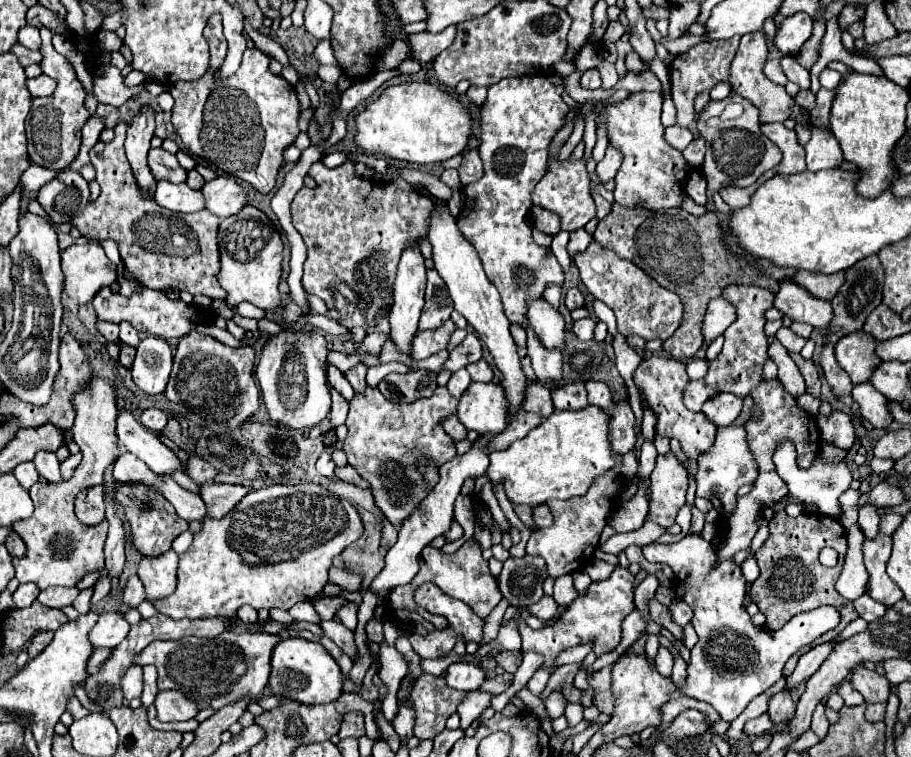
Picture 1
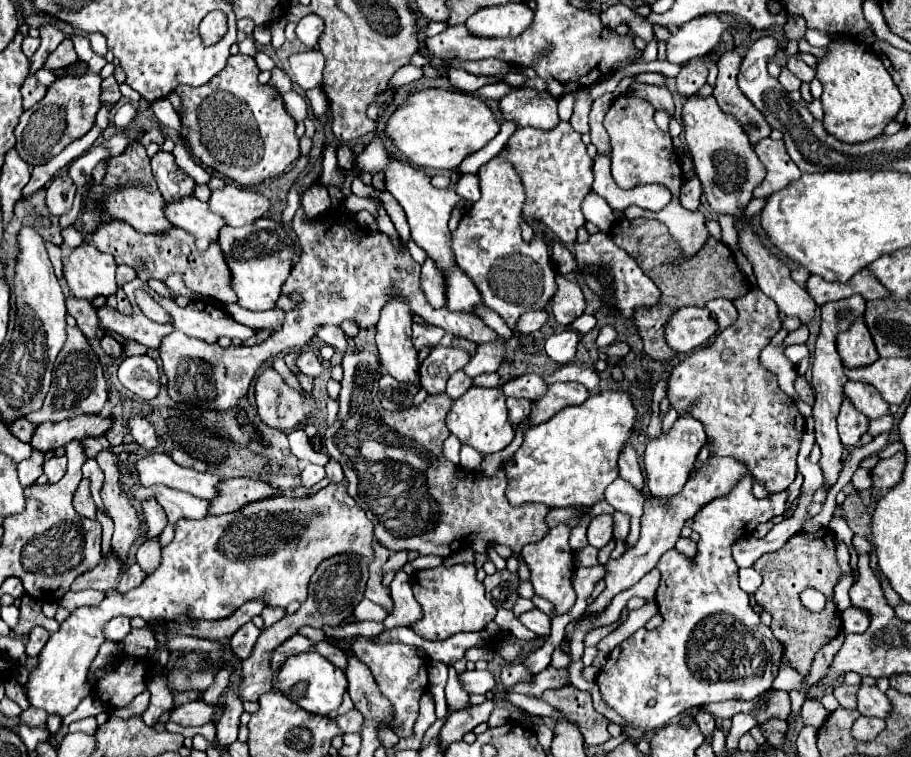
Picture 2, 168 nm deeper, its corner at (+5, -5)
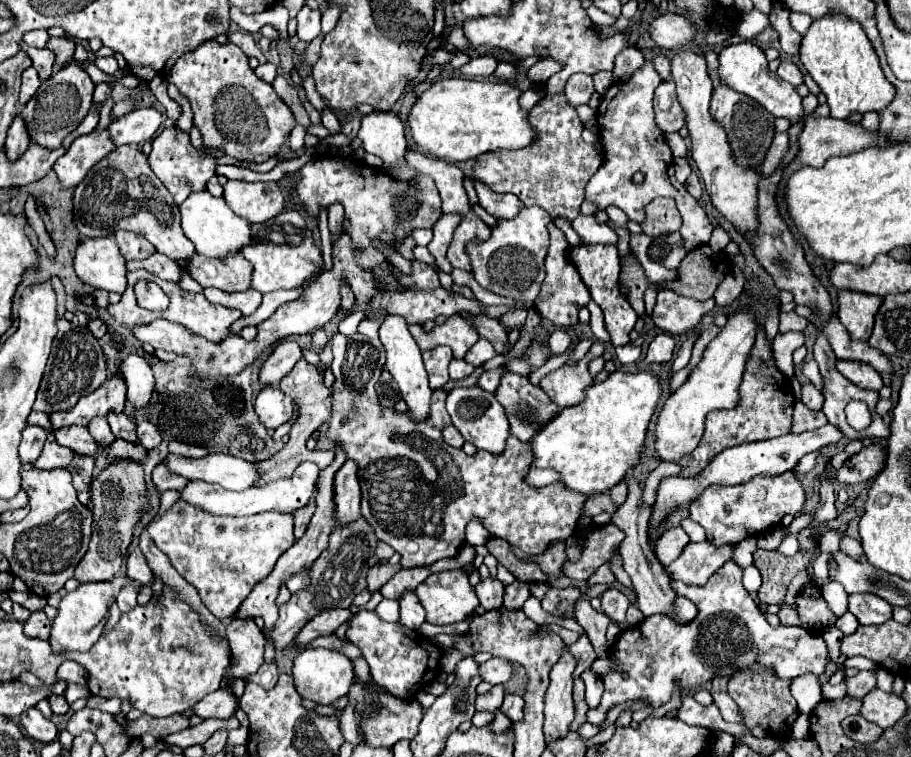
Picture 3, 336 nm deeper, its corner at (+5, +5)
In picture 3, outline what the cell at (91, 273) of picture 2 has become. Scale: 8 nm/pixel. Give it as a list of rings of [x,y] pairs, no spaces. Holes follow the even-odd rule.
[[[84,238],[76,250],[76,258],[74,258],[74,270],[78,274],[80,280],[84,280],[86,284],[100,288],[100,290],[108,290],[108,292],[118,292],[122,294],[126,290],[126,258],[120,254],[118,244],[114,242],[114,238]]]

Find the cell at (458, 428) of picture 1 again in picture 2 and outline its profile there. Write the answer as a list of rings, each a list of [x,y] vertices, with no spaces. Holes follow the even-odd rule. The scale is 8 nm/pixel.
[[[450,434],[450,436],[444,440],[444,456],[446,456],[450,462],[458,464],[458,460],[460,460],[458,452],[460,452],[460,442],[456,440],[456,436]]]

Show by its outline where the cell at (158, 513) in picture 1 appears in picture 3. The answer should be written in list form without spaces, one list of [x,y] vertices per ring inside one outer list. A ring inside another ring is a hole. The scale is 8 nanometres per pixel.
[[[158,464],[158,466],[154,468],[152,480],[154,480],[154,484],[158,486],[160,492],[166,492],[166,490],[172,490],[172,488],[180,490],[180,488],[184,488],[184,486],[188,484],[188,480],[184,480],[182,476],[172,474],[172,472],[166,468],[166,464]]]

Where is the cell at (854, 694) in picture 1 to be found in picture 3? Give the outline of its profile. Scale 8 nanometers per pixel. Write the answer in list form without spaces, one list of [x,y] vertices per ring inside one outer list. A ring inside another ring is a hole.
[[[858,672],[854,678],[846,678],[848,696],[864,698],[876,688],[876,672]]]

